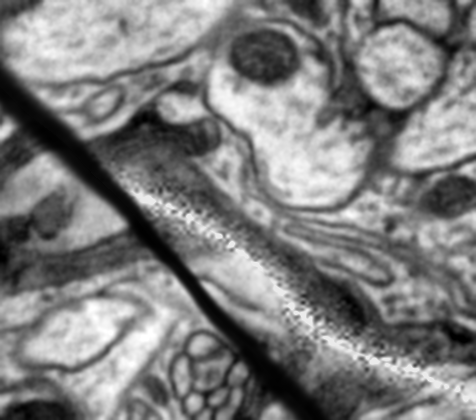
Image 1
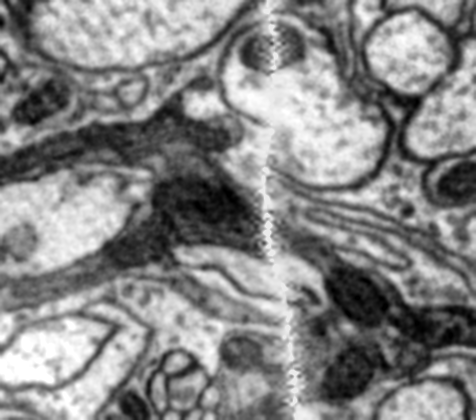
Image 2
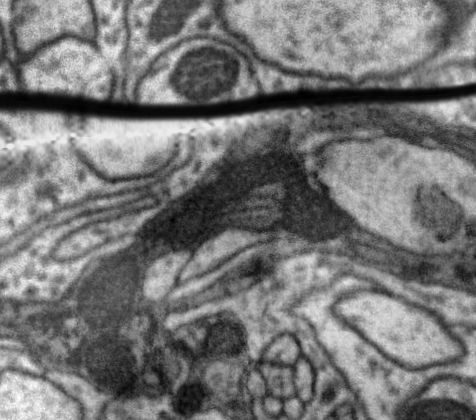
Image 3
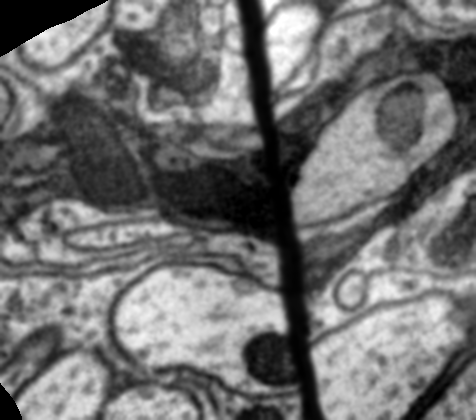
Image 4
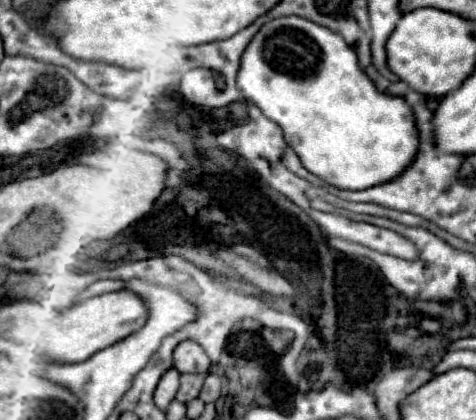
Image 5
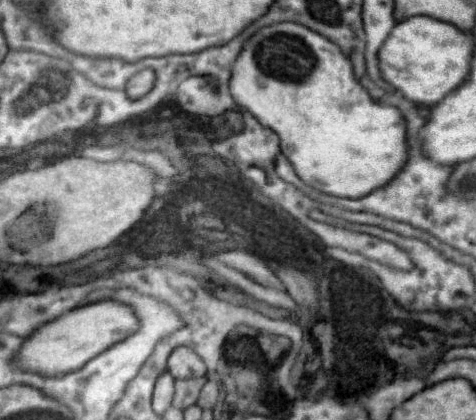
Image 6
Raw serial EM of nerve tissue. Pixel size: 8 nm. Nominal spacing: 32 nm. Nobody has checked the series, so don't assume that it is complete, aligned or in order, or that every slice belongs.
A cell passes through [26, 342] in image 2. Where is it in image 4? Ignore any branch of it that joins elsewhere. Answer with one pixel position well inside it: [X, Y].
[281, 43]

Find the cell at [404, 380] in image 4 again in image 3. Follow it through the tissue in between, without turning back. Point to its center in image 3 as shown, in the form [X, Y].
[309, 10]

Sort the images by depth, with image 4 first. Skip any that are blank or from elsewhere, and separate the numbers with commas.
4, 5, 6, 3, 1, 2

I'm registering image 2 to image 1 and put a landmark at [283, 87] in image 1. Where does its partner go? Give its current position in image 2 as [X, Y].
[298, 73]

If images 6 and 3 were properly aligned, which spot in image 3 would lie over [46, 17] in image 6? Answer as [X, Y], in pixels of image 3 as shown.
[439, 24]

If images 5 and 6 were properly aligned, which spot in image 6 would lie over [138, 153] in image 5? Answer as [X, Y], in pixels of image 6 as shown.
[138, 162]

